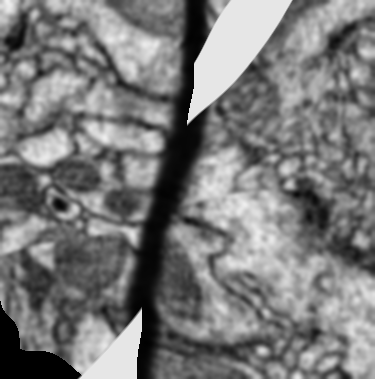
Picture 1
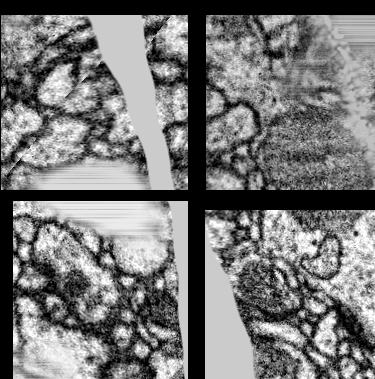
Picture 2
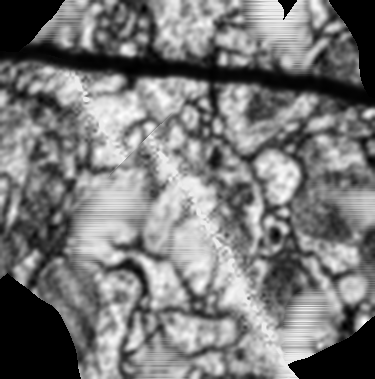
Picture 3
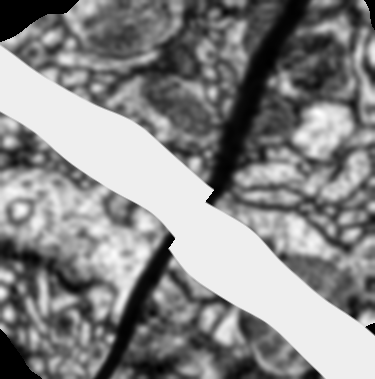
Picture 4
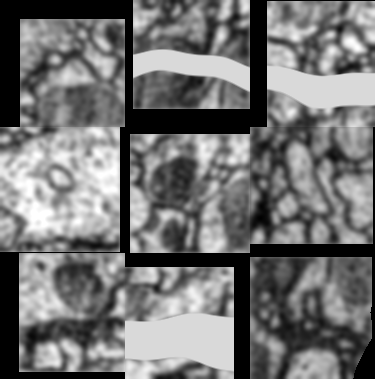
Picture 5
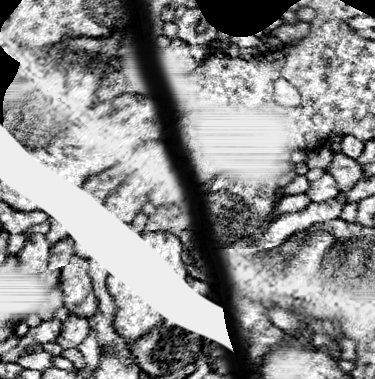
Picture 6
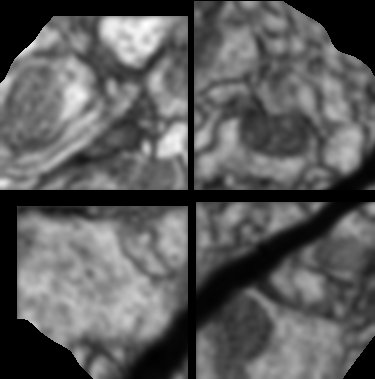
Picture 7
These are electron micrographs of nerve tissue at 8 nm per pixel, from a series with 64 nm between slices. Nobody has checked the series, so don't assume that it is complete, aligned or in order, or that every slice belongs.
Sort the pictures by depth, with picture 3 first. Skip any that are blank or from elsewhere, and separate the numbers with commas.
3, 1, 4, 6, 5, 7, 2

